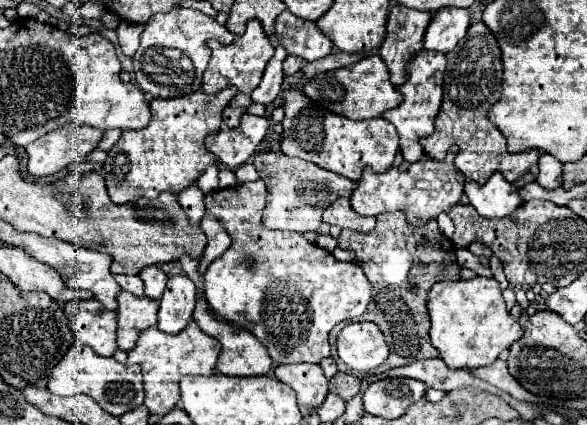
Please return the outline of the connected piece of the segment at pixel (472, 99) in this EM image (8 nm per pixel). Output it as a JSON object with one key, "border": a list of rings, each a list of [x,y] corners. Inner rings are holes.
{"border":[[[480,21],[474,23],[462,43],[454,47],[454,51],[446,53],[448,65],[444,73],[444,101],[440,113],[436,117],[436,131],[430,137],[424,137],[420,143],[424,151],[434,159],[444,159],[450,145],[458,145],[456,167],[478,183],[486,183],[486,179],[494,171],[502,171],[504,177],[514,183],[530,167],[534,167],[540,159],[540,151],[522,151],[510,153],[506,151],[504,135],[490,123],[488,109],[500,99],[502,93],[502,53],[494,33]]]}

